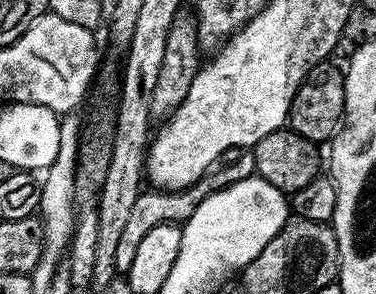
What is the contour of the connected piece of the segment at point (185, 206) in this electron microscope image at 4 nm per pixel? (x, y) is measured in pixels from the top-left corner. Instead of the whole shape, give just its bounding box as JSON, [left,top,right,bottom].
[114,151,257,275]

